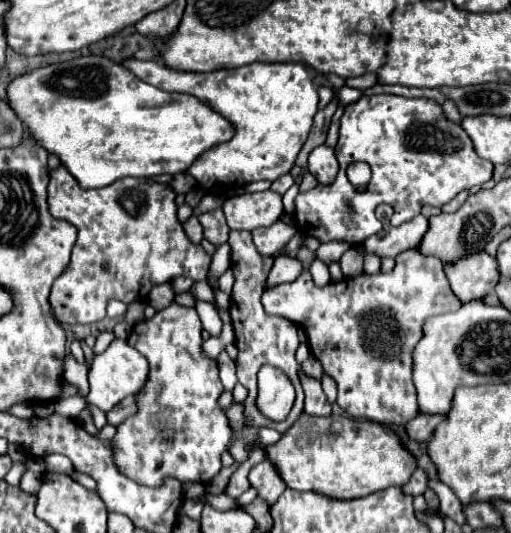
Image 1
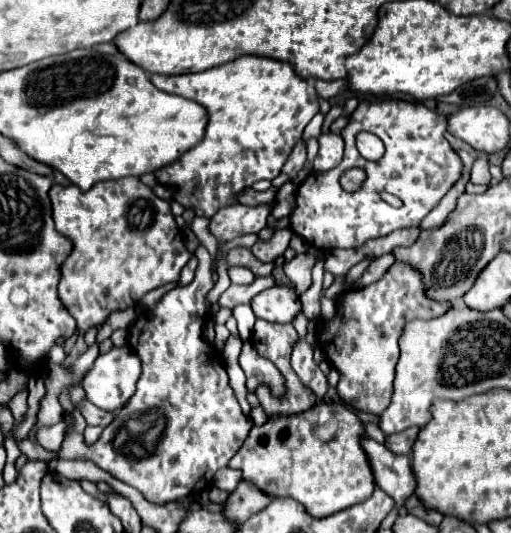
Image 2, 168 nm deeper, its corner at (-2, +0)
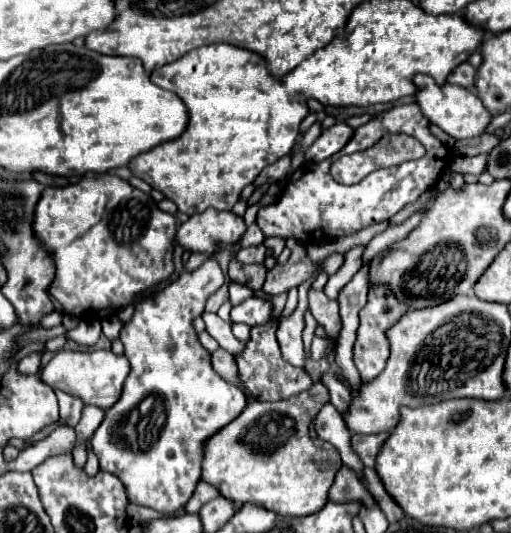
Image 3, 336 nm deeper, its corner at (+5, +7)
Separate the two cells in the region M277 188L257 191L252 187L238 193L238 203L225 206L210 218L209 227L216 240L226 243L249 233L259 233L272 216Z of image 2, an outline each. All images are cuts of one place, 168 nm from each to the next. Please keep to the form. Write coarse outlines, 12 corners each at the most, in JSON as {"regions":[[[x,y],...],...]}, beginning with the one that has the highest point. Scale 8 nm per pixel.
{"regions":[[[250,187],[238,193],[238,203],[249,206],[274,203],[277,188],[257,191]],[[274,203],[225,206],[210,218],[226,243],[267,227]]]}

